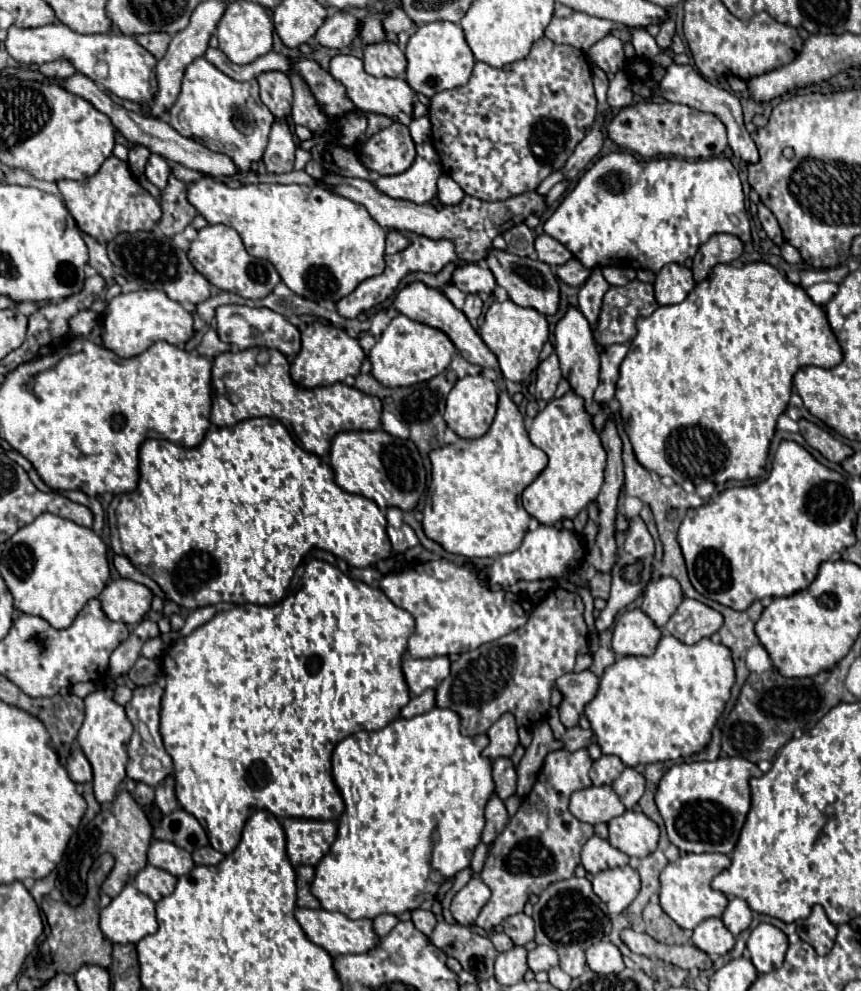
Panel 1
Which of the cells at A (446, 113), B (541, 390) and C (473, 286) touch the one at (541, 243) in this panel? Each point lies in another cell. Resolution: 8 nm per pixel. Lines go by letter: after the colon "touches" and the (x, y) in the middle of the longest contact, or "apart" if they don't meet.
A: apart
B: apart
C: apart

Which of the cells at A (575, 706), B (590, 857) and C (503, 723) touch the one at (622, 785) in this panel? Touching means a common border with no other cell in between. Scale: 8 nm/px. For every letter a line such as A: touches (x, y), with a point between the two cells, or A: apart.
A: apart
B: apart
C: apart

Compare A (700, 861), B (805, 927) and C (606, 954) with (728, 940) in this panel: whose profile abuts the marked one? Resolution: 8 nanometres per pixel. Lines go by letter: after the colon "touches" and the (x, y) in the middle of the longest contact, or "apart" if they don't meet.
A: touches (704, 919)
B: apart
C: apart

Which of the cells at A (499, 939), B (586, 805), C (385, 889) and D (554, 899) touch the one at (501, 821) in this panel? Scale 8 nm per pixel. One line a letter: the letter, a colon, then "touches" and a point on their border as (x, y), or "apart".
A: apart
B: apart
C: touches (484, 817)
D: apart

